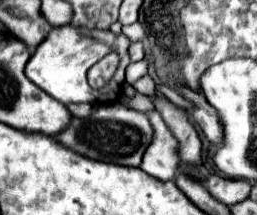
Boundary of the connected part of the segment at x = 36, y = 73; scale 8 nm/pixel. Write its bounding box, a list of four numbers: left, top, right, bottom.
[26,25,130,105]

